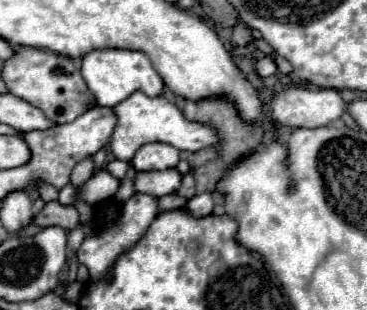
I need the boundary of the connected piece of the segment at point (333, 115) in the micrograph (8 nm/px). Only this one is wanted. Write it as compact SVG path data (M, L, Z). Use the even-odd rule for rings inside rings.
M289 87L271 95L267 107L271 111L273 123L281 127L325 127L331 121L337 121L347 111L347 103L343 101L337 89L305 89L305 87Z

